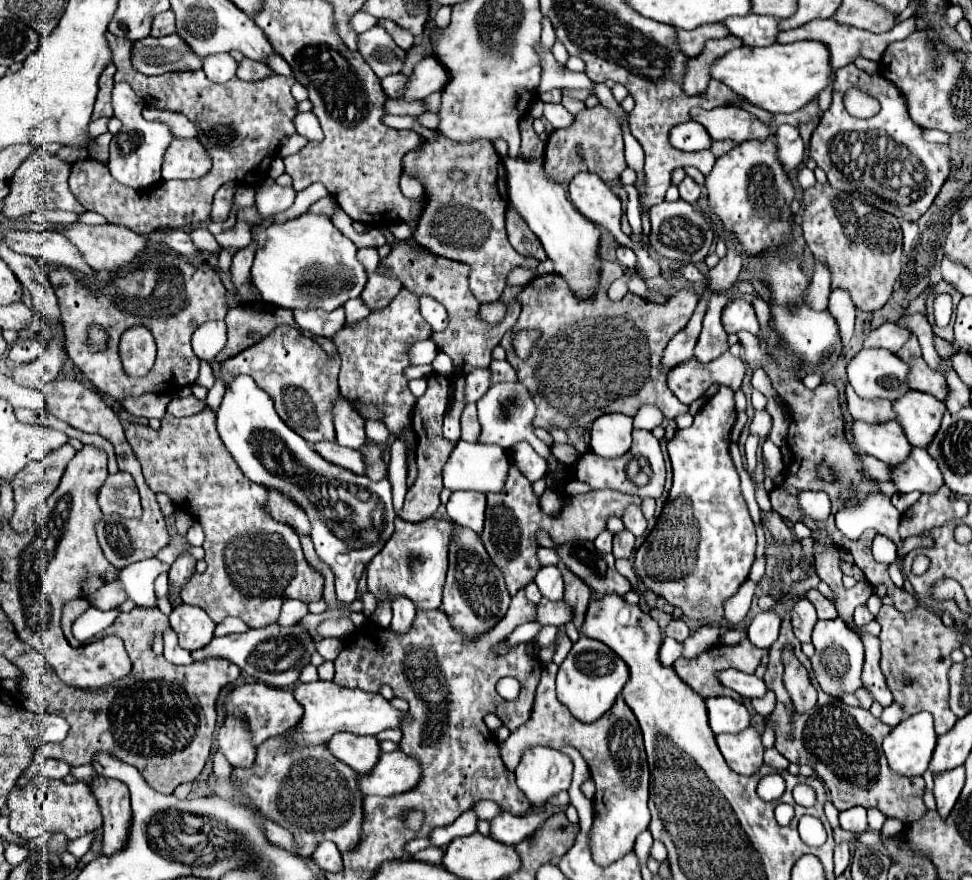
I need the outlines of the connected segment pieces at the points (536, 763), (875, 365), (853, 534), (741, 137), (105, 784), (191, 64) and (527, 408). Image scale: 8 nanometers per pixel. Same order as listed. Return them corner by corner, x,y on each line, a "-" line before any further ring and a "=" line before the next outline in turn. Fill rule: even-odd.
533,746
531,752
523,752
515,770
517,786
529,798
531,806
537,808
545,806
553,794
567,790
567,786
571,786
571,774
571,758
547,746
=
863,348
847,366
849,384
861,398
867,398
867,400
873,400
873,398
887,398
891,402
899,400
911,390
907,384
907,374
909,374
909,366
897,354
887,352
883,348
869,348
869,350
=
917,492
893,494
893,498
889,494
869,494
863,502
845,506
843,510
839,510
835,516
835,522
837,522
837,528
851,540
857,540
867,528
873,528
879,534
889,536
899,548
902,540
897,534
897,528
901,522
901,514
917,498
919,498
=
723,106
713,110
693,108
691,118
703,124
713,140
735,140
737,144
747,140
767,140
769,128
757,120
757,134
755,134
755,116
737,106
=
95,776
89,782
103,816
103,852
107,856
121,850
131,824
129,790
121,780
=
179,34
137,40
133,46
133,68
143,74
165,74
201,70
203,58
197,56
=
499,382
493,384
481,400
477,400
477,410
479,410
479,422
481,422
481,436
479,442
489,442
489,444
499,444
503,448
511,448
517,442
529,442
539,456
545,460
553,458
551,450
533,434
533,416
535,416
535,404
525,388
525,384
517,382

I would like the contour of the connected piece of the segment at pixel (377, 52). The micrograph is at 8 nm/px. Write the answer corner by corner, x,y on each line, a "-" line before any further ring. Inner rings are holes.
375,26
359,36
359,52
379,78
399,74
407,56
407,52
399,48
381,26

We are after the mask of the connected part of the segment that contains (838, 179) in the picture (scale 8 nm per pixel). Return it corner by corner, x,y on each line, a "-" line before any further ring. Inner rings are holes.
855,64
835,72
833,104
813,130
809,158
825,170
833,188
911,222
917,222
929,210
951,172
951,148
923,140
923,128
911,120
905,96
883,76
869,76
-
847,88
859,88
877,98
881,102
881,112
867,120
849,116
843,106

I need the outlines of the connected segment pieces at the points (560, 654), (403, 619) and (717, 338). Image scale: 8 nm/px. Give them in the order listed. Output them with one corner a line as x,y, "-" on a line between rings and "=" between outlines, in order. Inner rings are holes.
561,634
557,637
557,647
555,654
553,654
553,662
558,666
565,660
565,656
569,654
572,648
572,642
565,634
=
395,598
393,602
393,620
391,620
391,628
397,632
397,634
405,634
415,618
415,604
409,600
409,598
=
736,288
727,294
709,298
709,310
703,320
703,332
699,336
699,342
695,346
695,358
699,362
711,362
717,356
721,356
727,346
727,332
721,326
721,313
730,298
741,298
751,302
752,296
738,292

